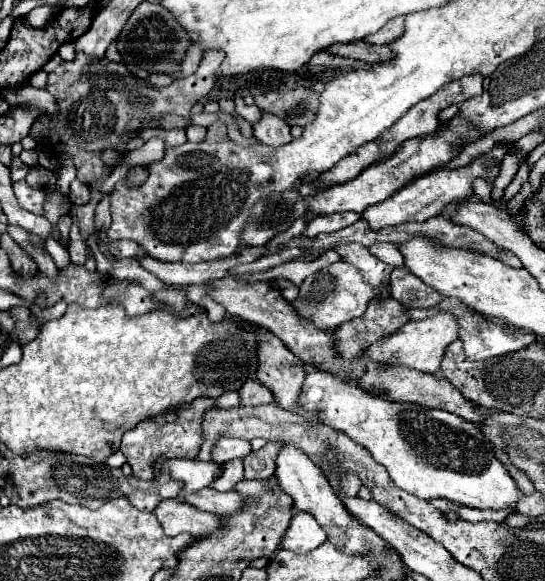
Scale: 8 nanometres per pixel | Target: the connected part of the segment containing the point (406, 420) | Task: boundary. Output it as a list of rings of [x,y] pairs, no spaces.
[[[312,371],[306,375],[300,399],[296,403],[304,411],[318,413],[320,423],[336,431],[344,431],[350,439],[366,447],[372,453],[372,457],[388,469],[396,487],[420,499],[442,497],[474,509],[502,509],[502,507],[516,507],[518,499],[522,497],[520,489],[516,487],[506,467],[496,459],[492,443],[484,437],[484,433],[480,433],[480,427],[468,423],[466,419],[454,413],[430,409],[416,403],[394,403],[384,397],[362,391],[360,387],[350,385],[344,379],[338,379],[336,375],[326,371]]]

